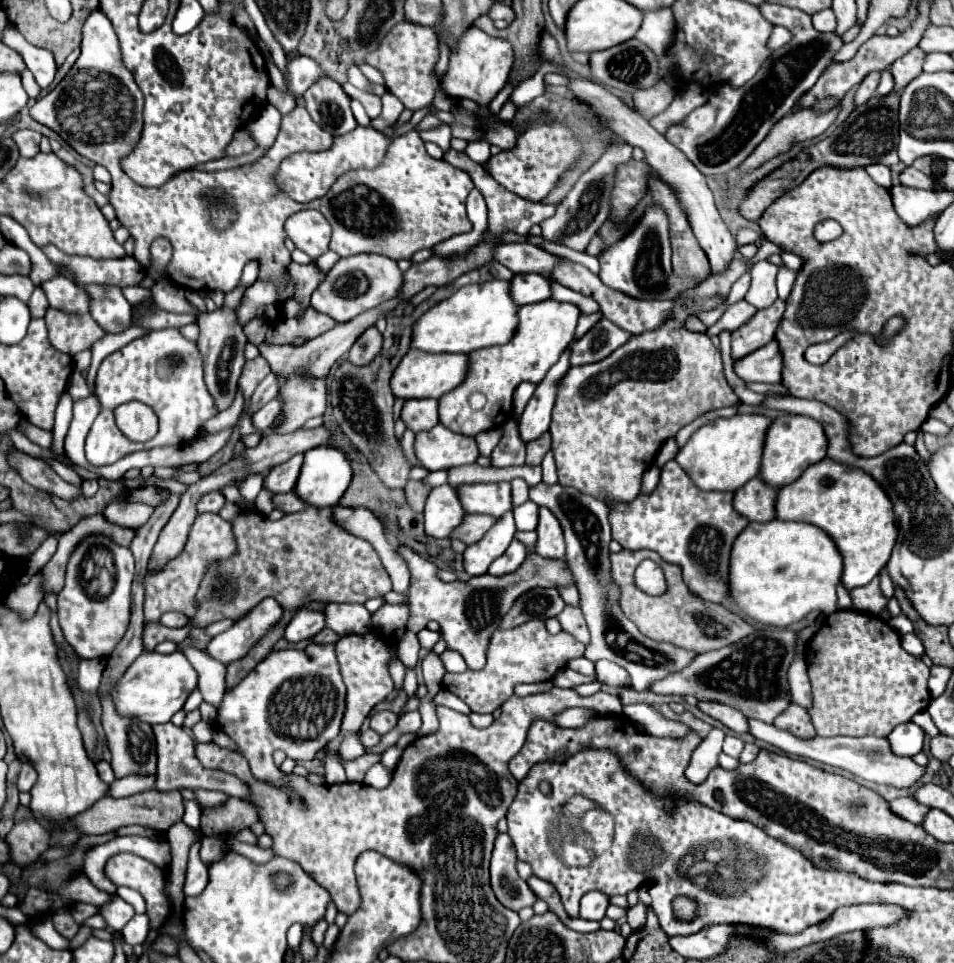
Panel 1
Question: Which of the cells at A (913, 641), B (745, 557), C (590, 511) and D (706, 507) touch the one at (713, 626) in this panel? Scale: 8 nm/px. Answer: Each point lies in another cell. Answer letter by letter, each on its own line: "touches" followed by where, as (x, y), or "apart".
A: apart
B: touches (744, 616)
C: touches (633, 621)
D: touches (680, 572)

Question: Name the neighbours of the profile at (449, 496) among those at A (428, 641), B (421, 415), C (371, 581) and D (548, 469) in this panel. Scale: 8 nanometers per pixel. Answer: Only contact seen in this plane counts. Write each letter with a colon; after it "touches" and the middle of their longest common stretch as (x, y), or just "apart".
A: apart
B: apart
C: apart
D: apart

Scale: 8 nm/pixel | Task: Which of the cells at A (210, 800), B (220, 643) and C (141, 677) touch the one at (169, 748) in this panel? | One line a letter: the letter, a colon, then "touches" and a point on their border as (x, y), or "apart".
A: touches (212, 790)
B: apart
C: touches (161, 722)

